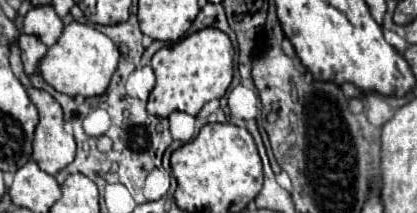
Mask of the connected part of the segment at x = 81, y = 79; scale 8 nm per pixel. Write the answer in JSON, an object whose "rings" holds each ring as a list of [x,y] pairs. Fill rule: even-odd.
{"rings":[[[71,22],[63,28],[59,40],[47,50],[47,54],[39,62],[39,72],[43,80],[53,86],[57,92],[63,92],[67,96],[101,96],[113,72],[117,70],[119,62],[119,50],[117,46],[94,25],[83,22]]]}

